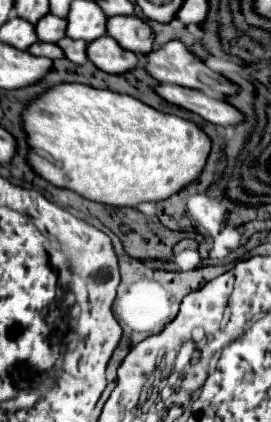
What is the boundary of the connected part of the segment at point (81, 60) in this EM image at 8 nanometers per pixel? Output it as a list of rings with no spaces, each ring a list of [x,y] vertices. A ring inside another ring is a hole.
[[[65,36],[65,38],[59,42],[59,46],[61,46],[61,50],[65,52],[65,58],[71,60],[73,64],[85,64],[85,62],[87,62],[87,54],[85,54],[87,42],[83,42],[83,40],[73,40],[73,38],[67,38],[67,36]]]

